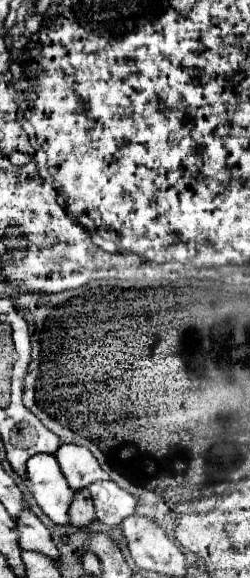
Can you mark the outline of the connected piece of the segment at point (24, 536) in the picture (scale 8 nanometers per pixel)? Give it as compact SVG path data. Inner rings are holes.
M24 508L18 518L16 518L16 528L18 528L18 544L24 550L38 550L44 552L46 556L52 556L58 560L58 550L52 544L48 528L34 516L30 508Z

